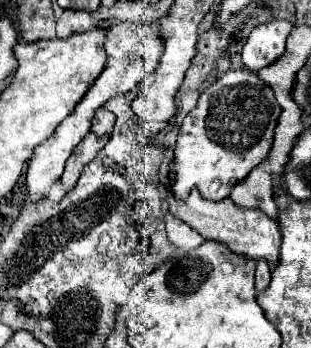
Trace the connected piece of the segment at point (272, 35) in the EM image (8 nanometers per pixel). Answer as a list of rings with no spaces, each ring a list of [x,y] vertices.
[[[274,19],[270,23],[252,29],[250,37],[242,47],[242,61],[248,71],[260,71],[272,65],[286,53],[286,39],[292,31],[292,23],[284,19]]]

